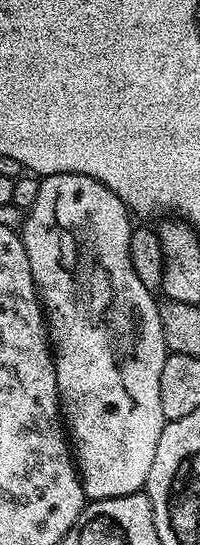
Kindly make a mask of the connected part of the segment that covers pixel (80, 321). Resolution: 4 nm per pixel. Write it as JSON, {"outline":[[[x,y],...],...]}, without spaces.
{"outline":[[[62,173],[45,175],[39,180],[36,201],[29,208],[27,215],[23,227],[20,227],[22,244],[28,253],[28,265],[32,265],[34,288],[38,290],[38,297],[46,316],[48,338],[54,352],[60,414],[64,420],[65,430],[68,432],[69,442],[72,444],[73,454],[76,456],[76,466],[84,493],[87,500],[93,501],[124,497],[142,491],[146,485],[148,473],[152,469],[152,457],[156,457],[156,441],[160,441],[160,433],[166,428],[168,422],[164,417],[164,409],[160,405],[160,373],[164,370],[164,361],[168,352],[164,341],[164,329],[160,325],[159,300],[154,300],[155,292],[147,289],[144,281],[140,281],[132,265],[130,256],[131,212],[126,210],[120,197],[116,197],[116,193],[112,193],[112,189],[108,189],[100,181],[83,174]]]}

